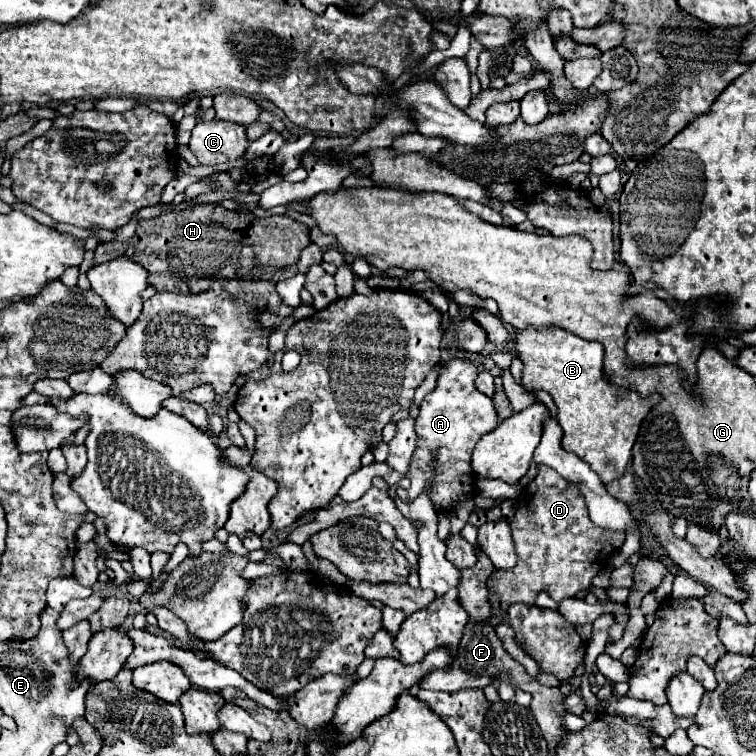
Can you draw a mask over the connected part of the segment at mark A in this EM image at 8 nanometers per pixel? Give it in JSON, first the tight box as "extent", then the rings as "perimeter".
{"extent":[404,359,498,513],"perimeter":[[[452,359],[440,371],[436,389],[424,397],[416,419],[416,449],[408,473],[404,475],[410,479],[410,487],[406,489],[408,501],[414,501],[426,491],[426,483],[432,483],[428,497],[440,513],[450,513],[462,499],[470,497],[468,493],[474,491],[476,477],[470,469],[470,453],[482,435],[498,427],[492,399],[476,391],[476,377],[478,367],[472,361]]]}

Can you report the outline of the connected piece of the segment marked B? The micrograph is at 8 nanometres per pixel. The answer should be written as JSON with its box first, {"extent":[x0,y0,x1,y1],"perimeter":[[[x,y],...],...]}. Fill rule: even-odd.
{"extent":[512,327,660,483],"perimeter":[[[560,327],[522,329],[512,333],[514,349],[522,361],[522,387],[532,391],[546,391],[552,395],[558,409],[558,421],[564,429],[562,449],[576,453],[586,461],[602,483],[610,483],[624,475],[632,445],[640,431],[640,423],[648,411],[660,401],[658,395],[640,397],[624,387],[610,385],[602,379],[604,349],[596,341],[586,341]]]}

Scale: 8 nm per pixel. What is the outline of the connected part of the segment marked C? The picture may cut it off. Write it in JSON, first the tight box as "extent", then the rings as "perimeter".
{"extent":[188,119,248,165],"perimeter":[[[218,119],[202,121],[194,127],[188,147],[202,165],[236,161],[248,149],[246,127]]]}

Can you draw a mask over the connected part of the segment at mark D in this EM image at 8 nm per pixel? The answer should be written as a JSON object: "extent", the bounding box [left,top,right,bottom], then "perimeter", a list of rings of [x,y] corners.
{"extent":[488,465,625,611],"perimeter":[[[538,465],[536,479],[518,499],[518,511],[510,527],[518,565],[514,569],[496,569],[488,581],[488,591],[502,599],[502,611],[516,601],[532,605],[540,591],[546,591],[554,601],[574,597],[592,585],[592,577],[602,571],[606,561],[625,542],[624,532],[596,527],[588,517],[580,489],[546,465]]]}

